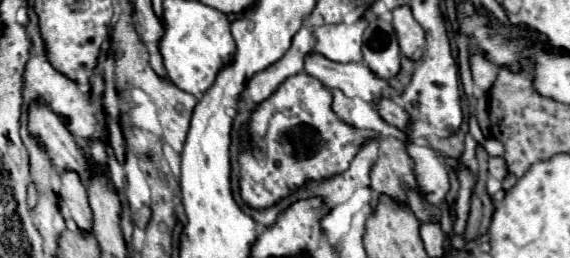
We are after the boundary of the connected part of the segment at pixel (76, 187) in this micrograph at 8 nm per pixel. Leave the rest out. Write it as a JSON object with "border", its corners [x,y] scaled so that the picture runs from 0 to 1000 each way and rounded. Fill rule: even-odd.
{"border":[[[128,659],[107,667],[104,690],[107,690],[107,729],[104,729],[107,775],[118,791],[135,876],[142,891],[156,899],[160,891],[160,806],[156,806],[156,775],[153,775],[153,736],[149,736],[142,690]]]}

